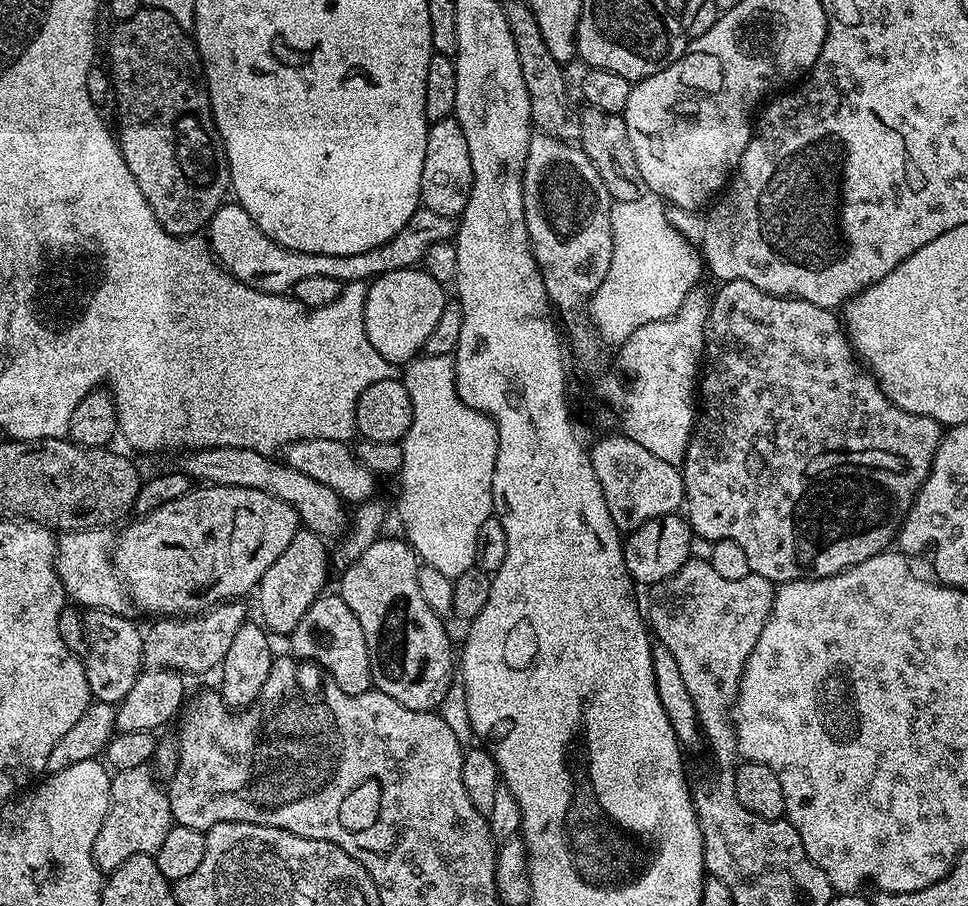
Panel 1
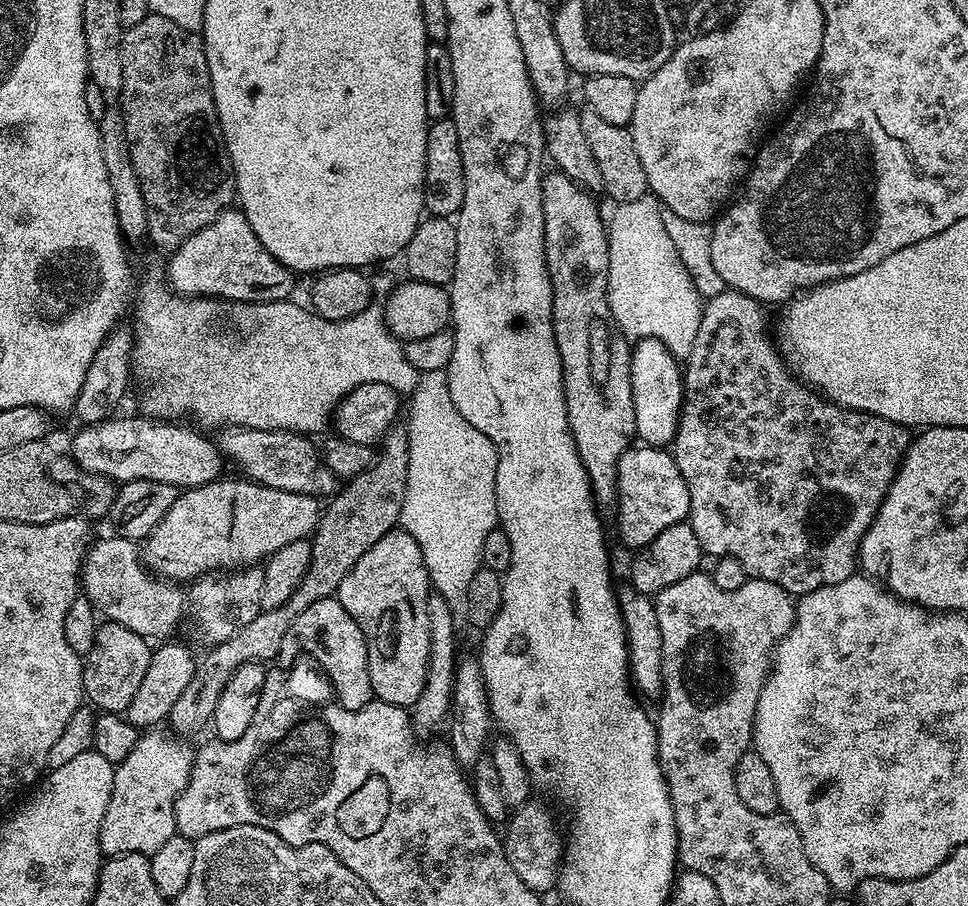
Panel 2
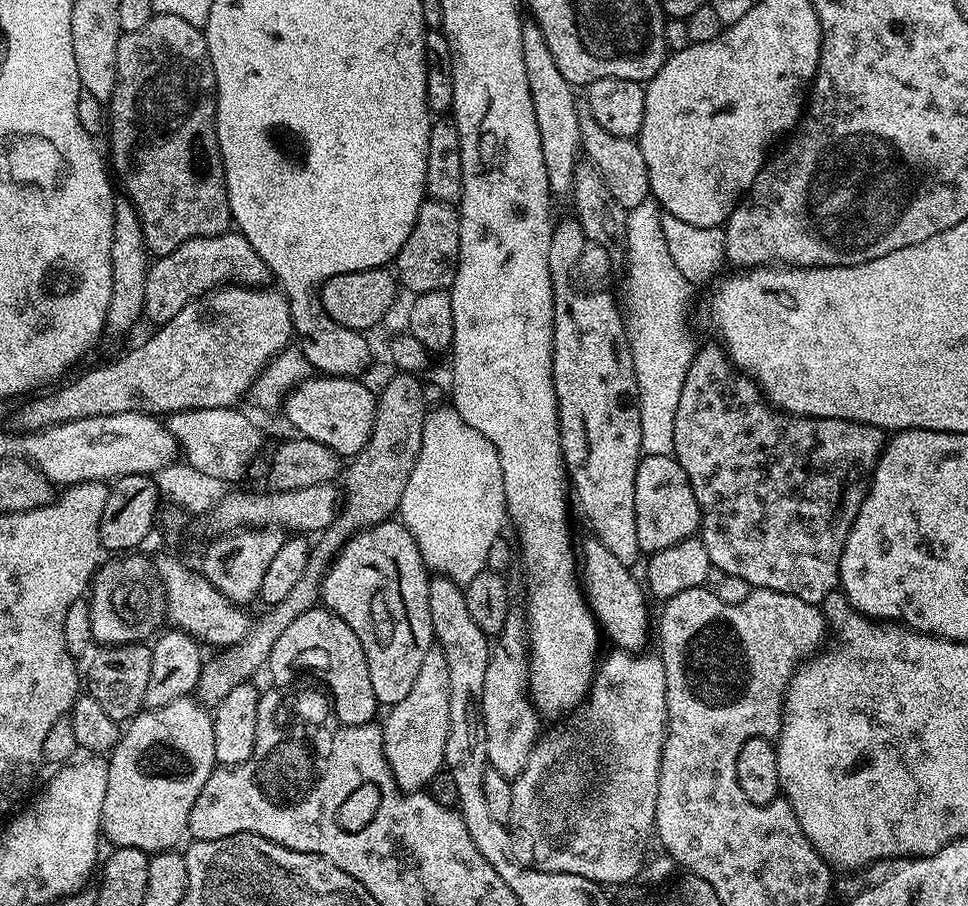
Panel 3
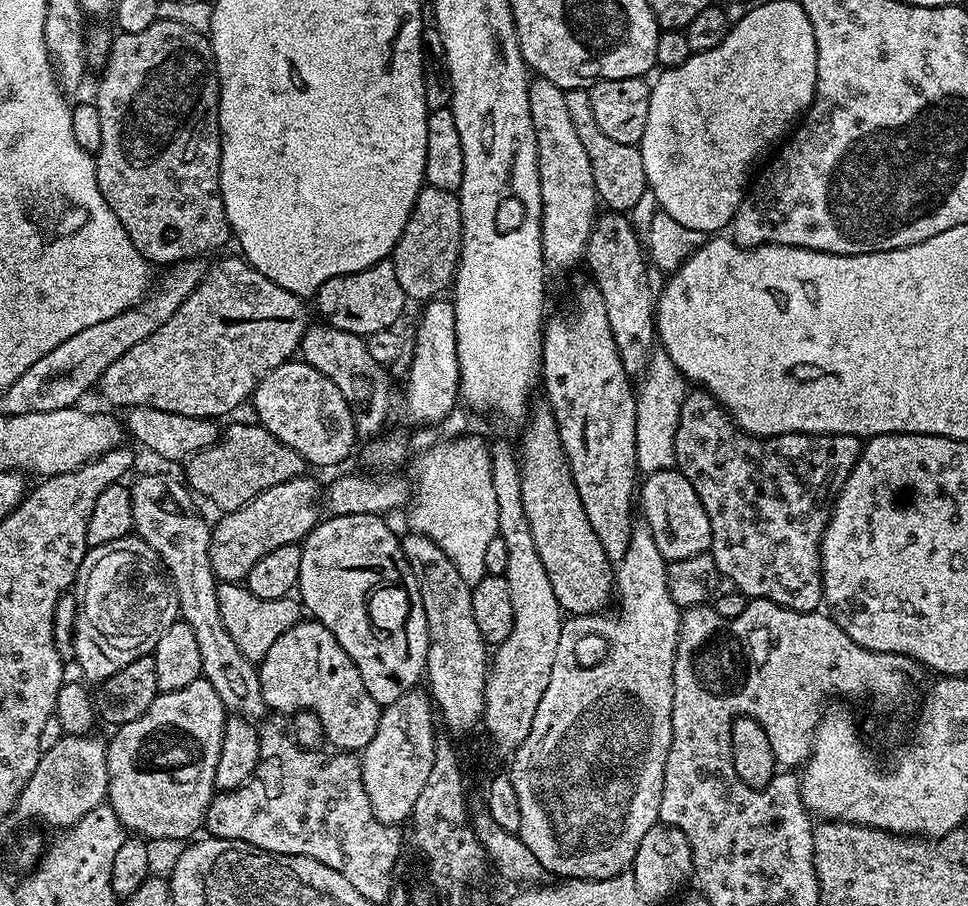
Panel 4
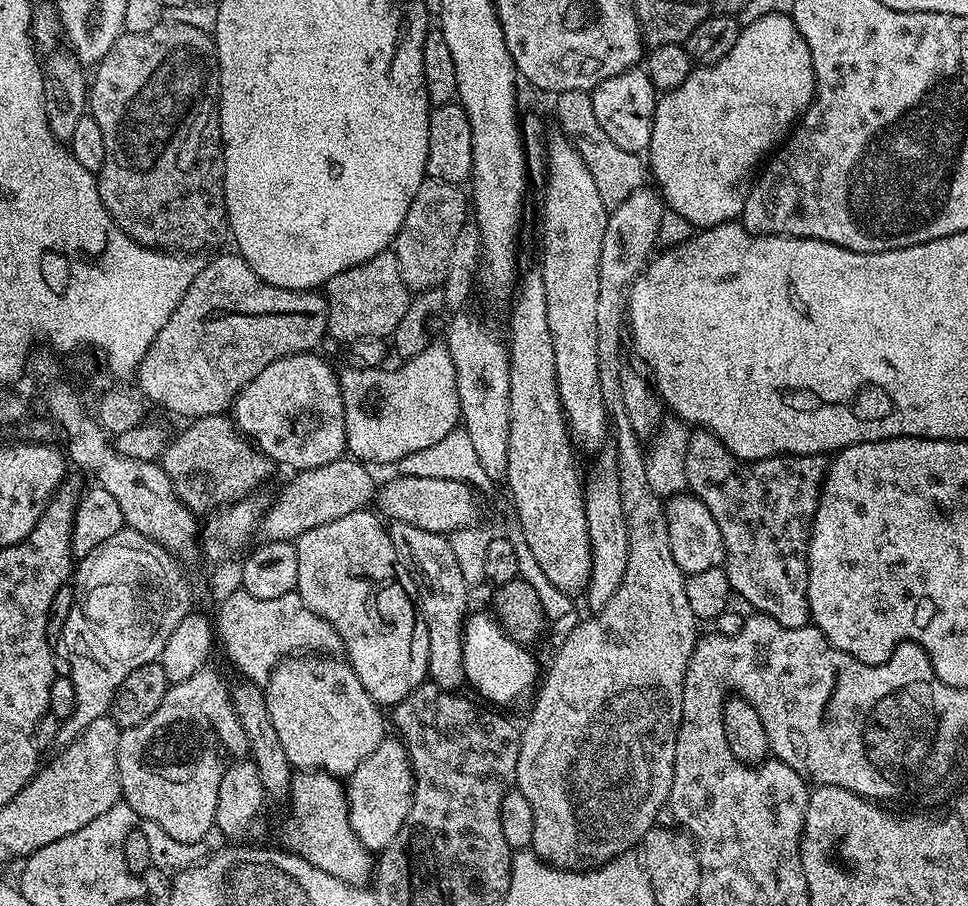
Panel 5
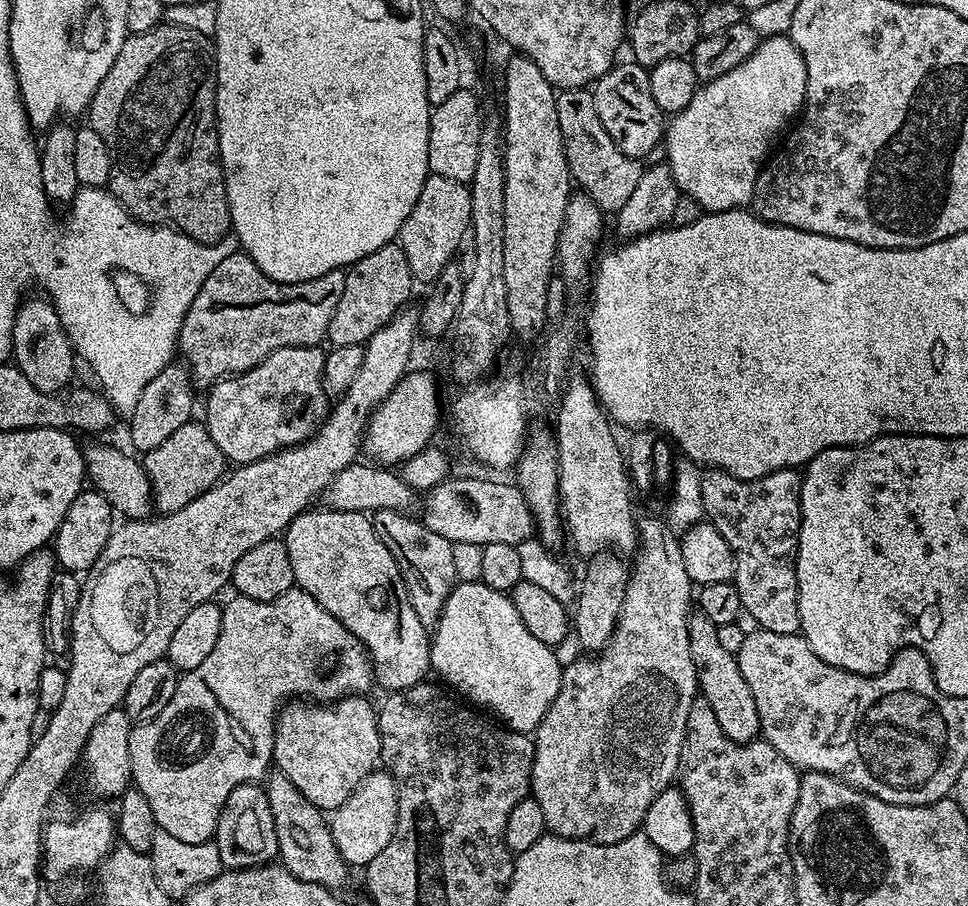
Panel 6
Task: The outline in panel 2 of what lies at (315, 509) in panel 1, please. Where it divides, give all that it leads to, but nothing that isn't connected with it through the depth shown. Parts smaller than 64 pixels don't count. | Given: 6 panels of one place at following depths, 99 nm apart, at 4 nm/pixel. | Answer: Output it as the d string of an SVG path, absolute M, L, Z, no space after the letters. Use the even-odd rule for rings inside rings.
M143 414L118 416L98 424L85 424L80 428L81 432L73 438L72 449L70 449L70 455L78 467L84 468L96 476L106 476L114 482L153 480L172 484L177 490L200 488L212 480L221 479L223 472L220 471L223 470L224 464L226 465L226 457L213 439L210 441L204 437L207 435L203 431L197 430L195 427L192 427L193 429L183 428L183 423L165 422Z

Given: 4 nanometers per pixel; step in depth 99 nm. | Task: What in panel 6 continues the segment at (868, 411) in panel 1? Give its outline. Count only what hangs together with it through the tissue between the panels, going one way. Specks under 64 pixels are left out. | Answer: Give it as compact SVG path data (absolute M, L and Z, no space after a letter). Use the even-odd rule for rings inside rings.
M708 468L702 475L704 514L707 523L713 524L718 534L726 538L734 554L736 563L734 583L740 595L741 609L754 614L757 625L763 631L791 636L797 635L800 630L796 577L796 547L800 529L800 477L801 473L795 468L783 468L757 480L734 478L720 468Z

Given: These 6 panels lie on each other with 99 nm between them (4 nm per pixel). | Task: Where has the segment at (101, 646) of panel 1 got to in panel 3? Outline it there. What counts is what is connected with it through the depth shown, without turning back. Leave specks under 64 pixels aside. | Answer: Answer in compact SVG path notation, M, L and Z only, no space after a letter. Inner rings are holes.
M144 642L113 644L101 647L99 651L91 657L88 676L86 672L87 691L110 718L119 724L127 723L143 709L146 686L150 686L151 647Z

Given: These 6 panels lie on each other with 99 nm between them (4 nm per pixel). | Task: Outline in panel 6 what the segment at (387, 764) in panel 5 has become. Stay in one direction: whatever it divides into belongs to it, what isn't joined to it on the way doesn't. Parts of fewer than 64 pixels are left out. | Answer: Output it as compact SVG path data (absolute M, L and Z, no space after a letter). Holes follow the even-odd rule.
M373 770L356 787L354 794L346 798L344 805L331 813L332 837L338 846L338 854L342 854L342 858L350 866L366 866L374 858L378 858L382 850L386 850L396 829L397 818L398 794L392 773L387 770Z

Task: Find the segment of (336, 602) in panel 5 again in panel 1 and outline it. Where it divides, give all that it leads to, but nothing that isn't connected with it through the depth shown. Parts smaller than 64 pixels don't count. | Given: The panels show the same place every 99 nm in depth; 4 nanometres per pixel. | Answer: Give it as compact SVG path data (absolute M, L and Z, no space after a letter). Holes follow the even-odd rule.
M379 538L374 541L360 557L343 569L341 576L344 577L340 580L338 594L346 602L346 606L350 606L350 610L354 610L354 618L358 618L358 622L362 626L362 634L366 634L366 646L370 654L370 670L372 671L372 683L375 691L382 694L390 694L390 698L394 698L394 702L402 702L402 706L406 706L410 710L430 712L439 709L439 704L443 705L445 703L446 692L454 683L454 648L452 652L452 640L448 637L447 630L444 629L445 621L437 616L434 610L426 604L426 599L422 598L422 593L418 586L419 567L416 553L407 539L399 539L385 540L385 538Z

